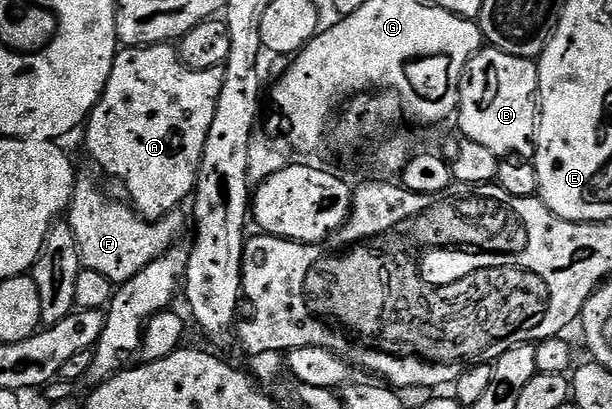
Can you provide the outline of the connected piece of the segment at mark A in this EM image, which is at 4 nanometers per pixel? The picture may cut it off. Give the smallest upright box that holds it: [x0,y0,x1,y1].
[83,43,224,221]

